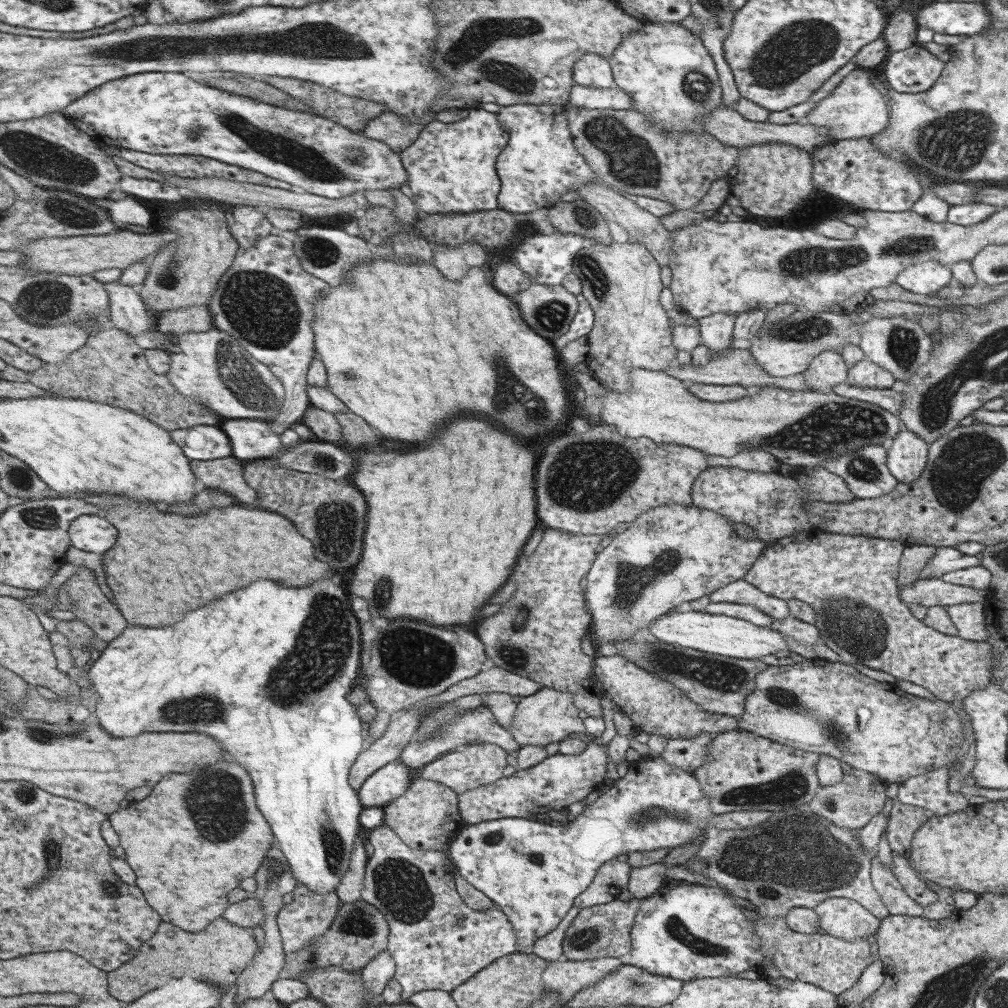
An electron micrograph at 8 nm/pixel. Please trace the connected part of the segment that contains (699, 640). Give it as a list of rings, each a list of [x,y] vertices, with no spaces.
[[[669,612],[661,618],[653,620],[645,626],[651,636],[655,636],[659,642],[683,646],[689,650],[699,650],[705,654],[719,654],[725,658],[745,658],[745,660],[757,660],[765,654],[773,654],[777,650],[785,650],[787,642],[781,638],[779,632],[773,632],[769,628],[753,626],[739,618],[725,618],[719,614],[705,614],[705,612]]]

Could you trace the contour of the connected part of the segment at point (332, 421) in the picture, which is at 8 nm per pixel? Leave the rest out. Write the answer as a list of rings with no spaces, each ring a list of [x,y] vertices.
[[[311,406],[307,410],[307,414],[303,416],[301,424],[305,424],[323,442],[341,442],[345,438],[337,416],[329,410],[323,410],[323,408]]]

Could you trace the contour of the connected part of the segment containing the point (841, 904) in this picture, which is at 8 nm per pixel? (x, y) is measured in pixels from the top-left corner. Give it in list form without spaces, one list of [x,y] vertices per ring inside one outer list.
[[[827,898],[813,908],[819,914],[821,928],[835,932],[843,940],[867,938],[879,930],[881,920],[859,902],[847,898]]]

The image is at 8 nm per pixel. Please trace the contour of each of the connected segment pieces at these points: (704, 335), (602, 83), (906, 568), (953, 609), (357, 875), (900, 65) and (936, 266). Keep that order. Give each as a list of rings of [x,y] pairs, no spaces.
[[[715,312],[711,316],[703,316],[699,322],[701,344],[707,346],[713,354],[725,350],[733,340],[735,314],[733,312]]]
[[[585,52],[573,64],[573,82],[577,86],[597,86],[597,88],[615,86],[613,72],[609,66],[609,58],[605,58],[601,54]]]
[[[905,544],[905,550],[901,552],[901,562],[897,566],[897,594],[901,594],[907,586],[921,580],[923,568],[933,558],[937,548],[929,546],[917,546],[917,544]]]
[[[959,604],[947,606],[947,616],[957,630],[955,636],[969,642],[987,642],[985,630],[985,604]]]
[[[355,838],[355,844],[351,848],[349,856],[349,872],[345,874],[341,886],[335,888],[335,894],[343,904],[361,900],[361,890],[363,890],[363,872],[367,866],[367,854],[363,852],[363,842]]]
[[[913,44],[905,50],[893,52],[883,66],[883,74],[893,92],[919,94],[935,84],[941,68],[941,60],[923,50],[919,44]]]
[[[925,260],[925,262],[915,262],[915,264],[905,266],[893,282],[915,294],[935,296],[943,286],[951,282],[951,278],[953,274],[949,266],[943,266],[937,260]]]

